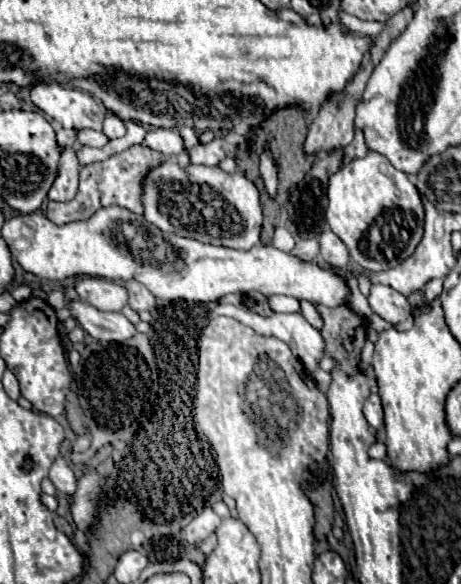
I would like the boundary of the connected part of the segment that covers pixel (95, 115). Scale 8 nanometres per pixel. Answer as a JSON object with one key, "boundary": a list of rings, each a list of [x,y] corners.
{"boundary":[[[37,82],[31,86],[31,102],[63,128],[103,128],[103,110],[87,92],[63,88],[57,82]]]}

